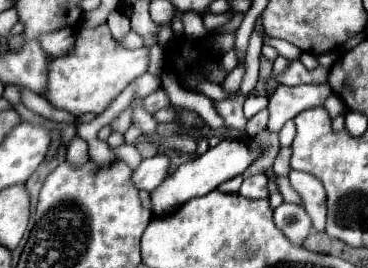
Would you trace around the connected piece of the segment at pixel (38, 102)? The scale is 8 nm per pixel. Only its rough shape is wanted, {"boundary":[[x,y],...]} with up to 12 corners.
{"boundary":[[21,89],[27,109],[51,121],[75,121],[67,111],[53,109],[41,95]]}

